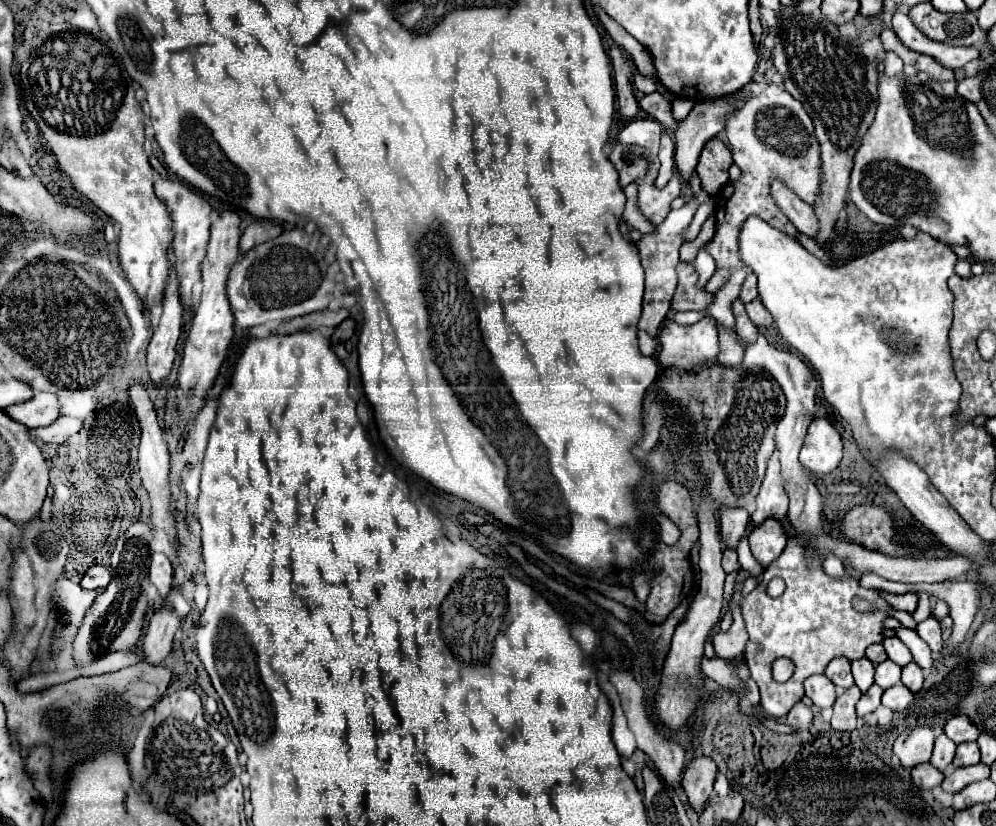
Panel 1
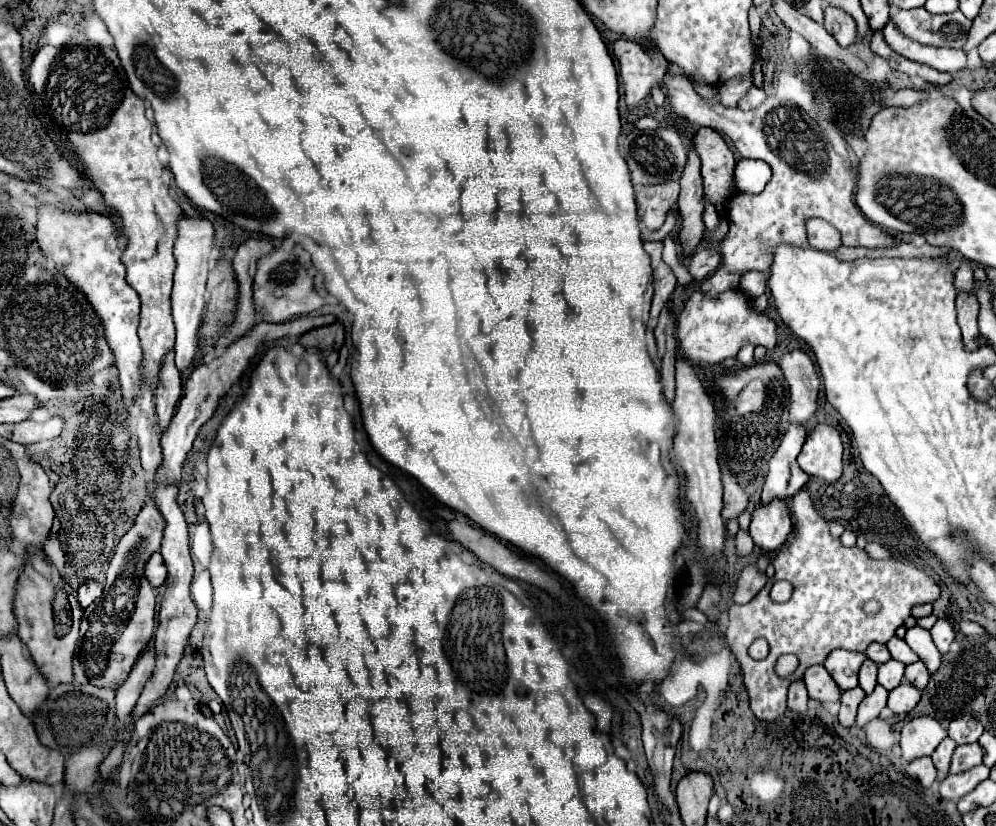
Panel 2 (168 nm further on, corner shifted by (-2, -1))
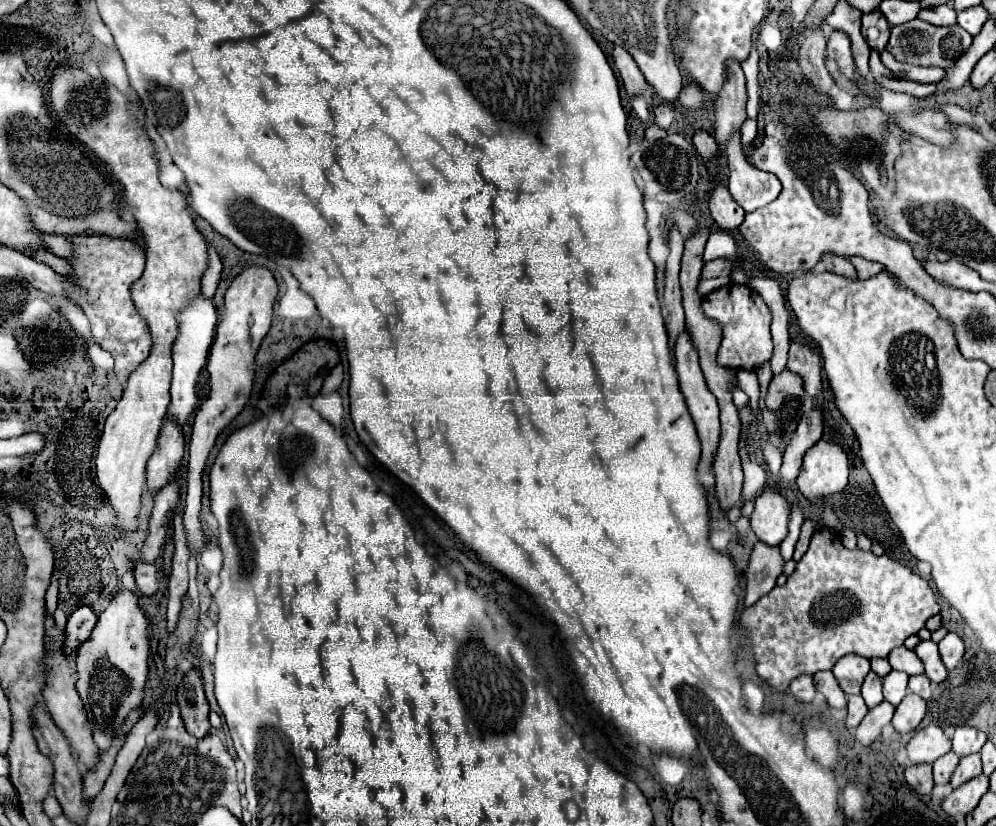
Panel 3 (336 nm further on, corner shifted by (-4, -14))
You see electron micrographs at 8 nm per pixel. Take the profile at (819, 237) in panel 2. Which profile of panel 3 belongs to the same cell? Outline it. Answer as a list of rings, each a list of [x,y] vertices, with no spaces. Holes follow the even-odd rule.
[[[824,253],[822,255],[822,263],[826,265],[826,269],[830,273],[838,273],[838,275],[844,275],[844,277],[856,277],[856,269],[852,267],[852,263],[842,257],[842,255],[836,255],[836,253]]]

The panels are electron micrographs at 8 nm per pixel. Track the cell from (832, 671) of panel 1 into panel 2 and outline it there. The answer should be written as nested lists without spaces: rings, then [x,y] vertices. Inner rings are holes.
[[[832,650],[824,662],[826,670],[834,678],[834,682],[840,686],[840,690],[848,690],[858,686],[858,670],[862,662],[866,660],[866,654],[862,652],[848,652],[848,650]]]

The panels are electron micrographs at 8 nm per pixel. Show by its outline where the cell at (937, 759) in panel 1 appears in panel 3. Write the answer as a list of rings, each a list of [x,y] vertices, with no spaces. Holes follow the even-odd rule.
[[[952,751],[946,753],[946,755],[942,755],[940,759],[936,759],[934,761],[934,783],[936,785],[946,785],[950,781],[952,773],[954,773],[958,761],[960,761],[958,755],[952,753]]]

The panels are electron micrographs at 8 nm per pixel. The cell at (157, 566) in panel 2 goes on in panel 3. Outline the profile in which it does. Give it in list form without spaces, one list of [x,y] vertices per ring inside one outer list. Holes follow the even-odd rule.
[[[138,563],[134,567],[134,579],[138,589],[144,595],[154,595],[158,591],[158,567],[150,565],[150,563]]]

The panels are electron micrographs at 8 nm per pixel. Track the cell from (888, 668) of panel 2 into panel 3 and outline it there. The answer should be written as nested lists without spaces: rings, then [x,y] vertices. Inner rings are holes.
[[[890,671],[884,677],[884,699],[898,705],[908,693],[908,675],[902,671]]]

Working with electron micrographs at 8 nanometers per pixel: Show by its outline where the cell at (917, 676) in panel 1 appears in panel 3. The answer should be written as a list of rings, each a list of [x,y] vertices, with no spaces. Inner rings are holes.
[[[914,675],[908,681],[908,689],[916,695],[920,695],[922,699],[930,699],[932,695],[932,687],[930,687],[930,679],[926,675]]]

